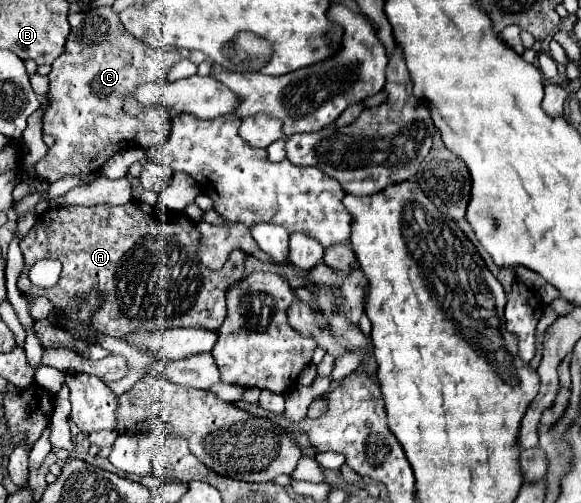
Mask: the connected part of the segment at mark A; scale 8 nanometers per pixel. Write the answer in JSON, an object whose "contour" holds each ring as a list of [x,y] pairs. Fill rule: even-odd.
{"contour":[[[131,201],[127,205],[99,204],[91,207],[67,205],[47,209],[31,227],[31,231],[21,239],[19,247],[25,259],[25,267],[17,281],[21,293],[27,291],[27,295],[43,295],[57,309],[71,313],[75,311],[79,299],[91,293],[91,289],[99,289],[105,301],[103,307],[93,315],[91,325],[101,335],[111,335],[117,339],[125,339],[127,335],[137,331],[155,331],[179,325],[203,325],[203,329],[219,329],[227,315],[225,293],[229,287],[233,287],[245,277],[243,263],[247,257],[243,251],[235,251],[229,255],[221,271],[209,271],[197,257],[199,231],[195,229],[195,223],[187,215],[179,215],[175,223],[165,225],[157,221],[153,207],[137,201]],[[41,259],[57,259],[63,265],[59,283],[55,283],[49,289],[35,287],[29,281],[29,269]]]}

